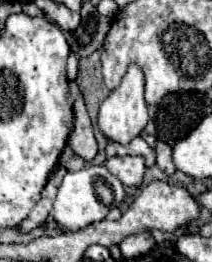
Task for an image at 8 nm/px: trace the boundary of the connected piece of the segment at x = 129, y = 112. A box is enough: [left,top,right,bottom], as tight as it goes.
[97,64,149,146]

